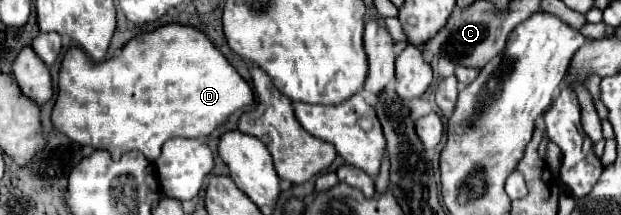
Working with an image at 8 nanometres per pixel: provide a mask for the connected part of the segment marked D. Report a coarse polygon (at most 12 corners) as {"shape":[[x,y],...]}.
{"shape":[[192,27],[92,61],[70,47],[52,125],[148,161],[254,99]]}

